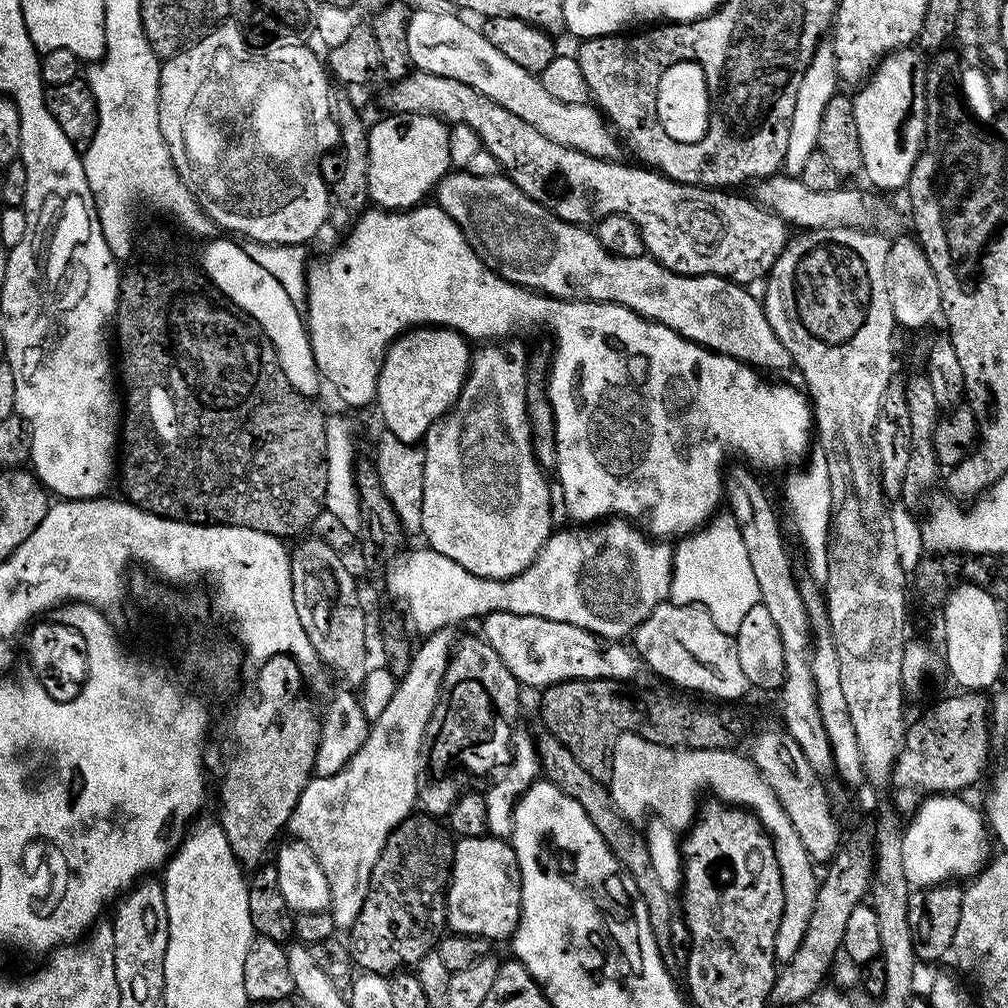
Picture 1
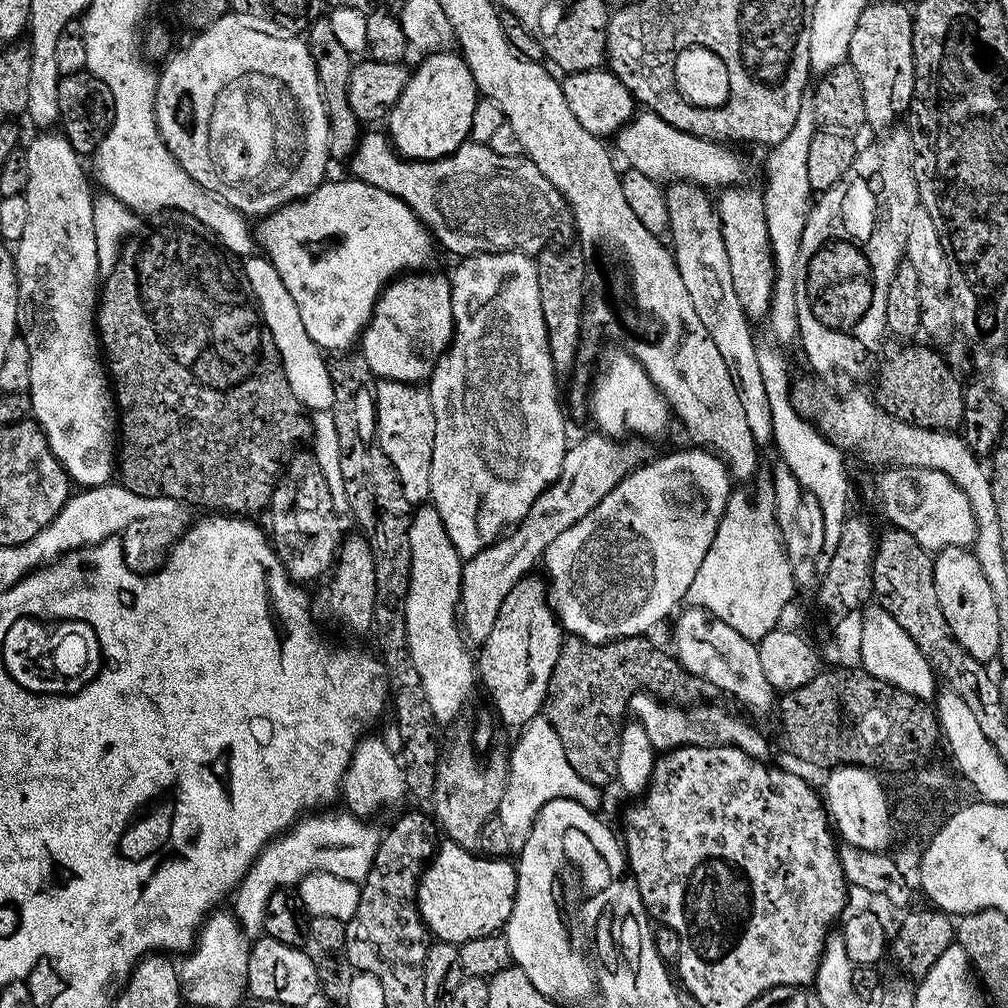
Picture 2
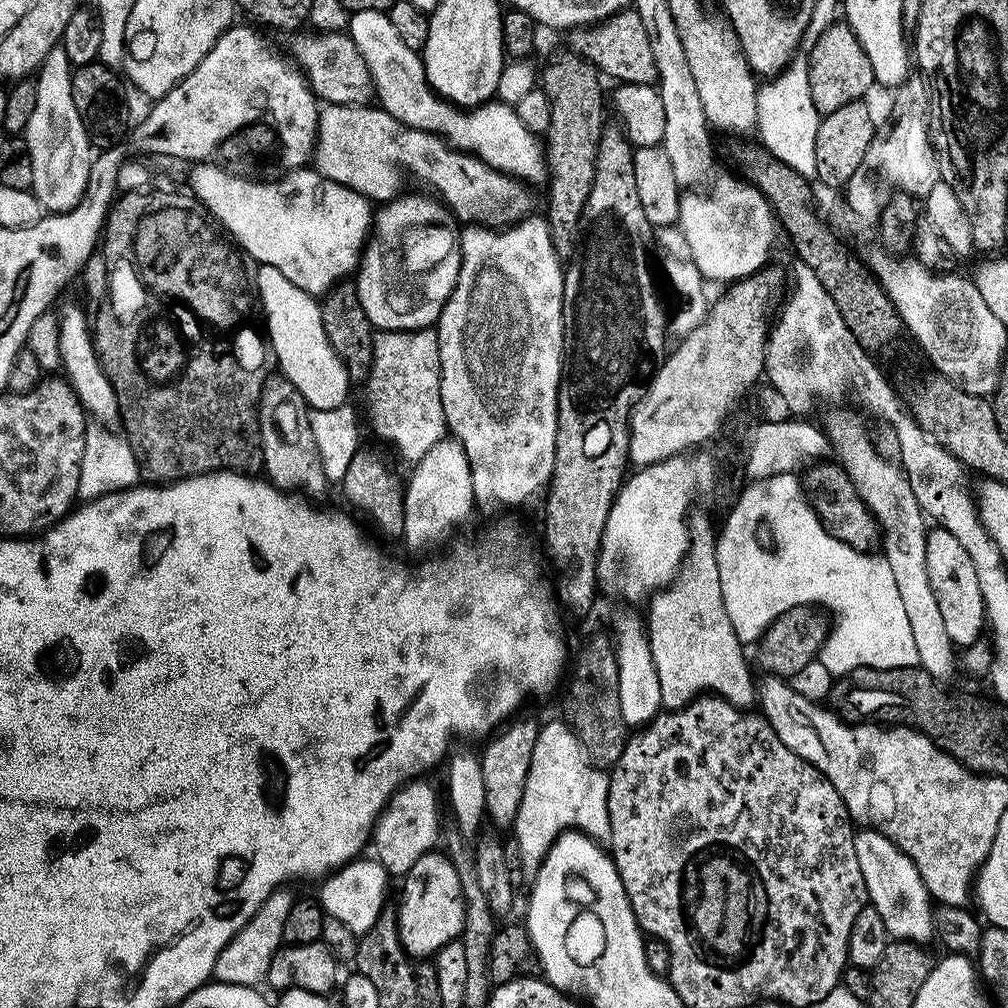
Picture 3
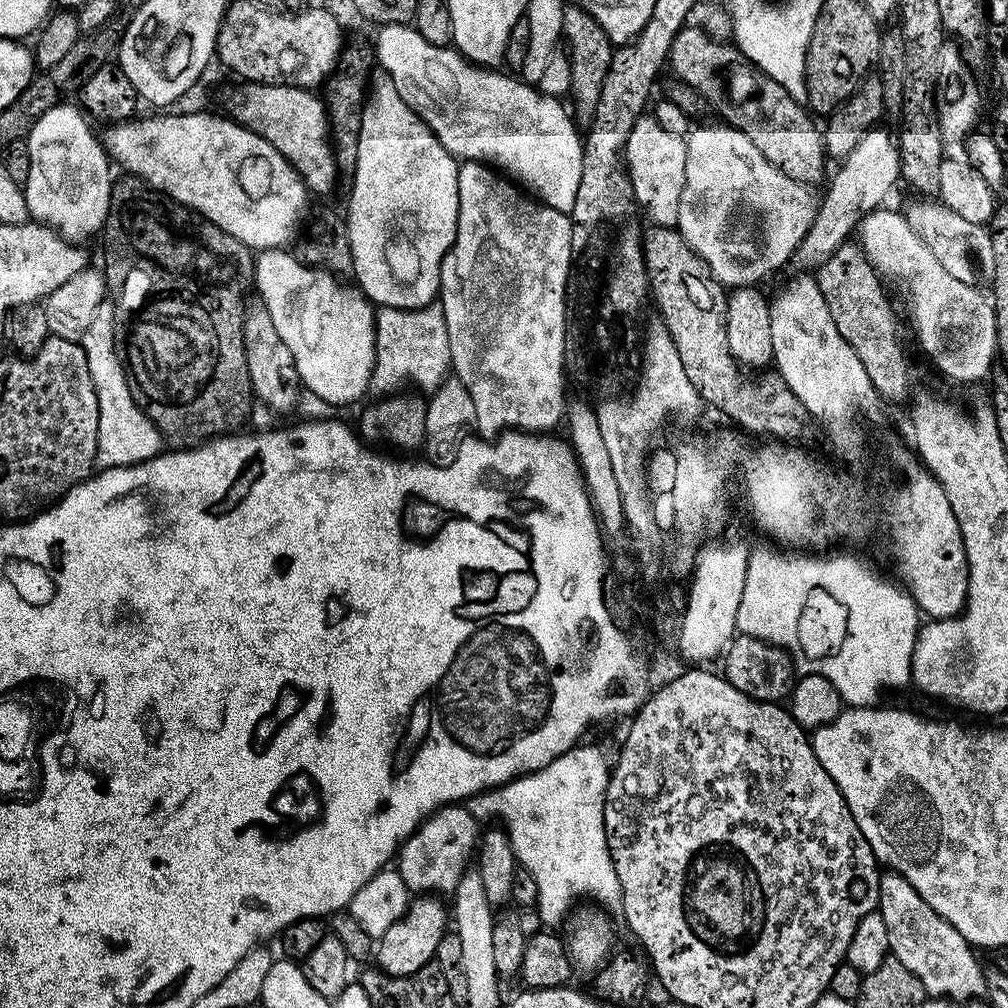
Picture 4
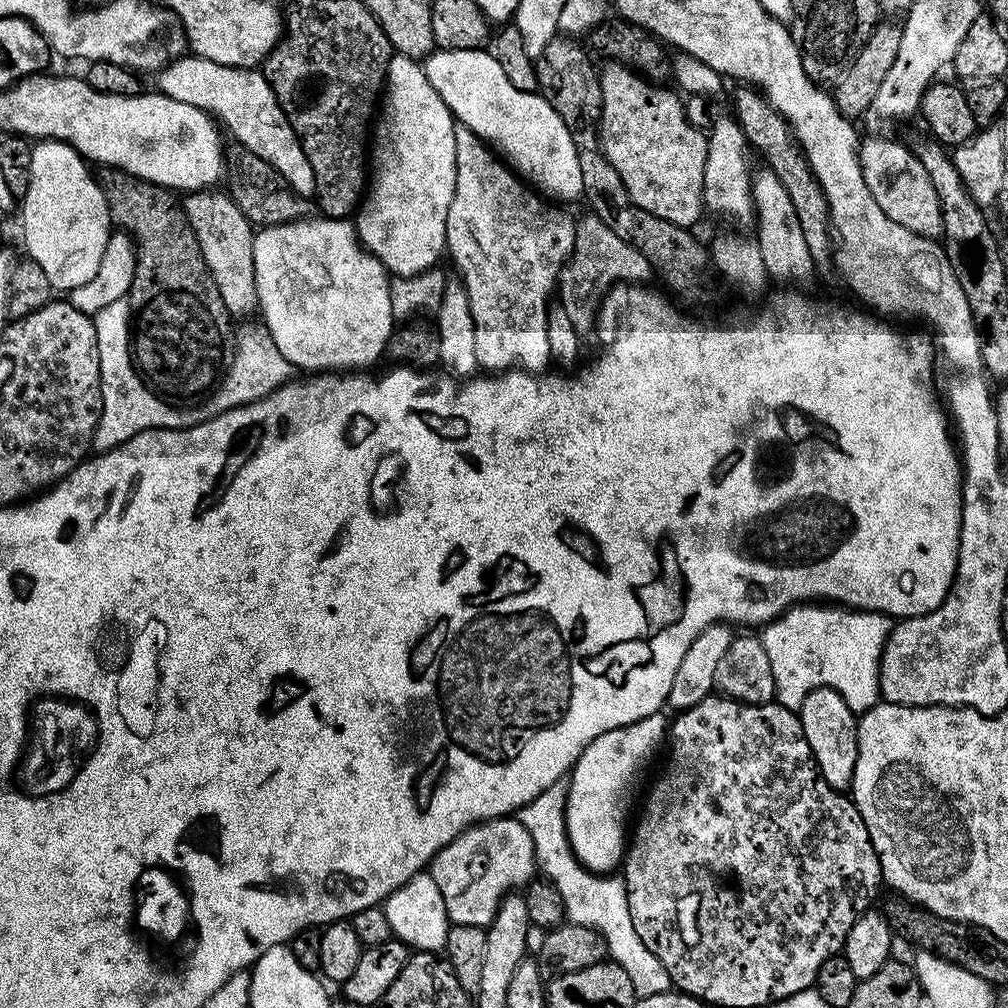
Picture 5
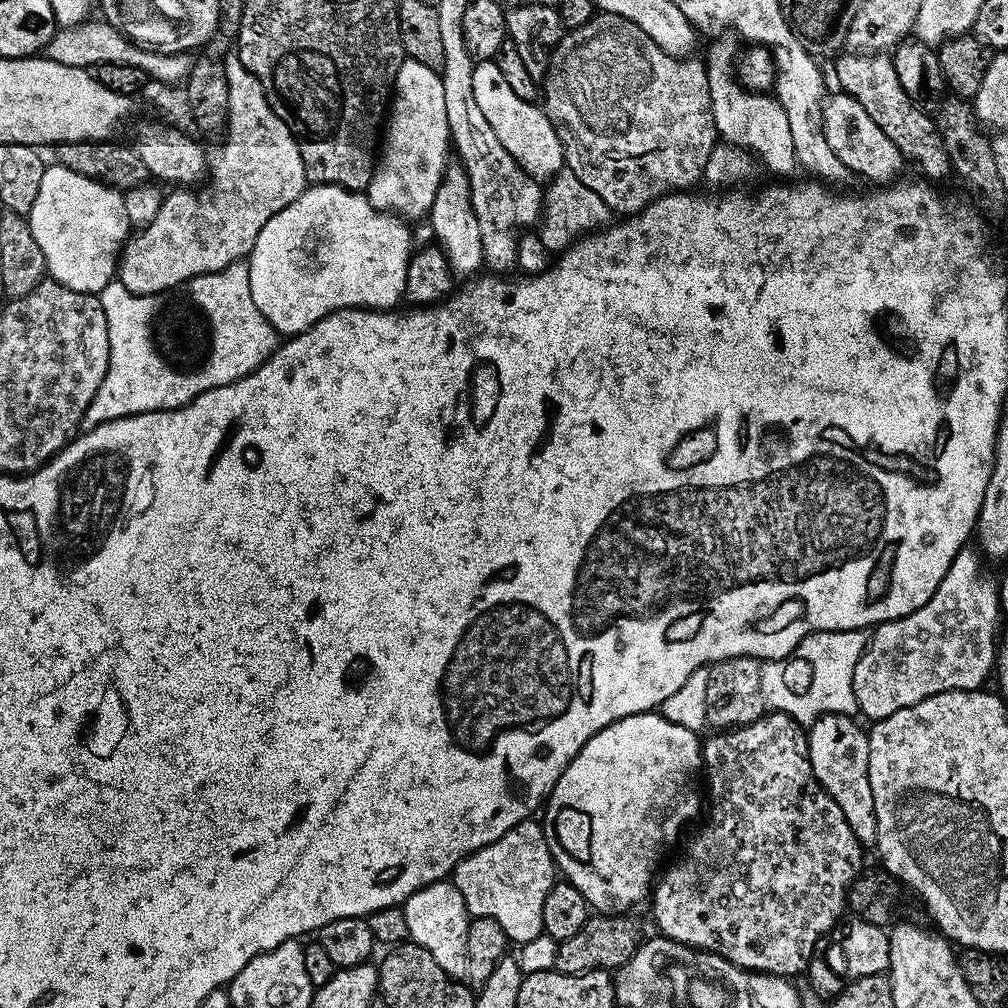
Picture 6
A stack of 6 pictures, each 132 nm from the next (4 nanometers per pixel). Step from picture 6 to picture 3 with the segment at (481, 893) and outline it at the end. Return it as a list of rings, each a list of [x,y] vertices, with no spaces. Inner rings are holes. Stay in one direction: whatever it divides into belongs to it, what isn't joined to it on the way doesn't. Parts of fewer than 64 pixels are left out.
[[[417,778],[397,788],[376,819],[376,827],[372,829],[370,848],[376,851],[373,852],[375,859],[388,871],[389,877],[403,878],[410,866],[418,862],[418,858],[433,851],[441,843],[440,806],[436,802],[435,790],[426,781]]]

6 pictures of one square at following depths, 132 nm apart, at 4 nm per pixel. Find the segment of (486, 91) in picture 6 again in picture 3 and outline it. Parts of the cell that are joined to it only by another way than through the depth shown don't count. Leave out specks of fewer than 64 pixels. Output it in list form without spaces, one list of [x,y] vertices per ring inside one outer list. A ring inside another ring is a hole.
[[[353,12],[348,17],[346,32],[351,36],[354,46],[358,46],[358,54],[362,54],[370,70],[374,96],[379,107],[398,118],[398,122],[408,128],[432,132],[441,140],[447,140],[453,147],[471,152],[479,160],[507,176],[515,176],[534,186],[545,183],[545,145],[539,135],[523,124],[515,107],[503,102],[489,102],[478,108],[463,110],[437,96],[429,88],[424,76],[421,53],[402,42],[387,12]]]

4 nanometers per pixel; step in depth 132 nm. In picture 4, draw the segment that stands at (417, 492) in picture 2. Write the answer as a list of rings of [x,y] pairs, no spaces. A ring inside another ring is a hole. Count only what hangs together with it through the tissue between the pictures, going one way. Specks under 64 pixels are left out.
[[[432,301],[426,307],[396,308],[378,306],[375,309],[375,366],[372,368],[369,387],[380,396],[388,396],[402,384],[412,382],[426,392],[433,392],[441,385],[451,369],[449,334],[446,327],[445,311],[439,301]]]

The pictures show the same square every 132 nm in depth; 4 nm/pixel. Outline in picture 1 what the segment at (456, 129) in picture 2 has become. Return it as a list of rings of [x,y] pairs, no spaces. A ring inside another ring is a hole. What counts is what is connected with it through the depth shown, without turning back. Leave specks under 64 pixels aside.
[[[398,112],[383,118],[368,129],[369,201],[385,210],[417,207],[453,167],[449,125],[440,117],[426,116],[423,112]]]

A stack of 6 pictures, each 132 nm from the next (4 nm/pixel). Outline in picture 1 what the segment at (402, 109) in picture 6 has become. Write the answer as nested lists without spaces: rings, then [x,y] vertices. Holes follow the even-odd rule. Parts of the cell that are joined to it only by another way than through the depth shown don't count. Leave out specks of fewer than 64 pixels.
[[[417,326],[401,332],[384,354],[376,383],[374,404],[380,407],[383,427],[406,444],[423,441],[432,425],[456,403],[469,367],[469,341],[454,329]]]

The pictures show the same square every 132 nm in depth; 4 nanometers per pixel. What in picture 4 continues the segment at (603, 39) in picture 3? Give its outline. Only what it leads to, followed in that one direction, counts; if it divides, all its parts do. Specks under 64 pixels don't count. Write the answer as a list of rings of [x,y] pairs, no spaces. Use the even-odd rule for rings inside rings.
[[[700,26],[692,27],[681,28],[672,42],[667,59],[670,68],[672,64],[671,75],[692,86],[701,101],[708,103],[709,100],[723,123],[742,130],[742,134],[762,150],[766,162],[778,166],[782,174],[794,178],[799,184],[816,186],[824,176],[826,153],[821,129],[811,120],[809,109],[753,66],[739,48],[713,39]]]

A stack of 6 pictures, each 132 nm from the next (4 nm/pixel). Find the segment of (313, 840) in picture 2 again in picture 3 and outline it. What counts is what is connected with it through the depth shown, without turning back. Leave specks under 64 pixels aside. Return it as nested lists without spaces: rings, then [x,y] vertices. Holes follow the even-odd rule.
[[[285,886],[272,892],[264,905],[252,915],[250,922],[246,922],[242,930],[238,930],[234,938],[230,938],[230,942],[226,942],[212,971],[215,983],[256,988],[267,981],[270,962],[284,944],[284,919],[286,914],[290,914],[290,906],[294,899],[294,893],[290,889],[291,887]]]

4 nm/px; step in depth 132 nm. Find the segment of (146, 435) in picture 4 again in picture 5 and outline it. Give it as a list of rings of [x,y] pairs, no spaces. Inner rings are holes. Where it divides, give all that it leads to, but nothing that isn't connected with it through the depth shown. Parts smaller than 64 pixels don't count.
[[[127,299],[110,302],[110,306],[105,306],[96,312],[94,319],[102,386],[100,417],[92,435],[92,448],[97,453],[109,452],[111,448],[116,448],[122,442],[134,438],[134,434],[142,430],[192,428],[195,424],[201,424],[202,421],[214,418],[226,410],[261,400],[275,388],[281,388],[283,384],[287,384],[294,376],[292,363],[282,358],[282,350],[274,346],[274,338],[263,323],[258,322],[254,328],[244,328],[241,332],[239,329],[235,333],[232,359],[228,362],[228,369],[211,389],[207,397],[209,400],[204,405],[196,404],[193,408],[175,408],[174,405],[167,404],[172,402],[161,398],[145,383],[134,363],[134,356],[130,351],[130,313]]]

